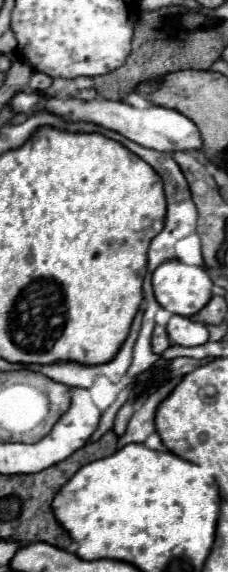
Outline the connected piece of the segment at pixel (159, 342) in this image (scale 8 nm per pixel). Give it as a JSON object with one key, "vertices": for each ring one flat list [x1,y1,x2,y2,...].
{"vertices":[[155,326,153,330,153,352,155,354,163,354,169,348,169,338,163,326]]}

